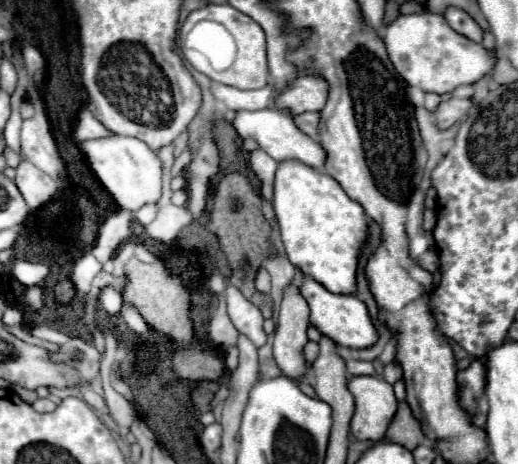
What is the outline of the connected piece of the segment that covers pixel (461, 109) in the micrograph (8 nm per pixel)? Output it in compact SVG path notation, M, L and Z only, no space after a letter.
M451 97L449 101L443 101L443 103L437 107L437 111L435 111L437 125L439 125L441 129L451 127L453 123L461 121L461 119L467 115L467 111L471 109L471 105L473 105L471 99L459 99L459 97Z

